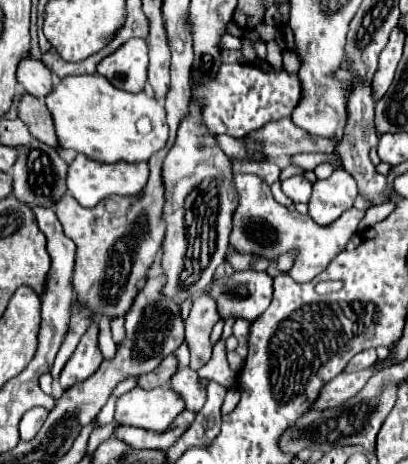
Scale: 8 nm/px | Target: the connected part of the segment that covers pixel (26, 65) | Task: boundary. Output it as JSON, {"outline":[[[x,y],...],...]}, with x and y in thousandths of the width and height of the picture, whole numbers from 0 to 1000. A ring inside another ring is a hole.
{"outline":[[[61,125],[47,134],[42,172],[56,185],[56,194],[66,194],[91,211],[105,211],[130,190],[125,151],[100,129],[81,129],[81,125]]]}

